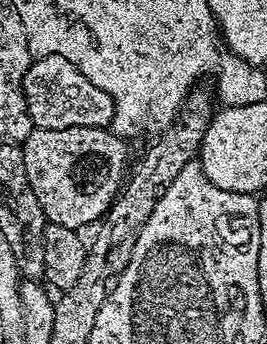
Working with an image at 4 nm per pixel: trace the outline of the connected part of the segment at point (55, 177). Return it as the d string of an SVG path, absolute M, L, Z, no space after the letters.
M80 126L58 130L35 128L25 137L24 142L20 143L23 164L27 164L27 180L35 192L35 200L39 200L39 208L43 208L46 219L52 225L80 231L81 226L89 226L92 222L100 223L109 213L109 208L120 194L130 169L126 139L121 136L116 138L111 131L112 129L104 126Z

